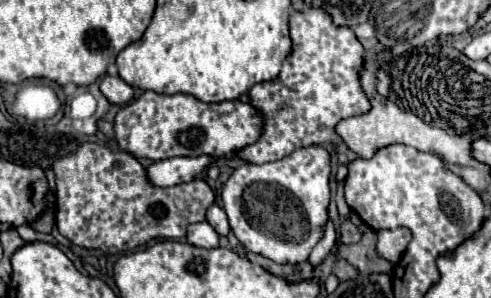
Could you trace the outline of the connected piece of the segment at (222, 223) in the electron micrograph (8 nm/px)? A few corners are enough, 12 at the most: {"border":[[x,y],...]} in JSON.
{"border":[[216,204],[208,208],[206,220],[220,236],[228,236],[230,224]]}

